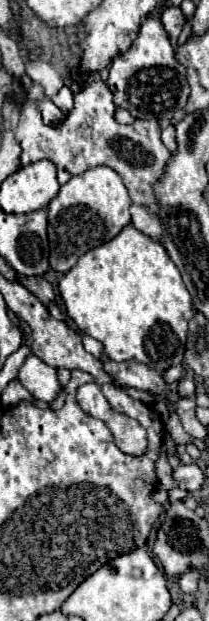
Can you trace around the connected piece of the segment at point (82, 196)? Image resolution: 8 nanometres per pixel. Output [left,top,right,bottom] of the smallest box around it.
[47,166,131,274]

